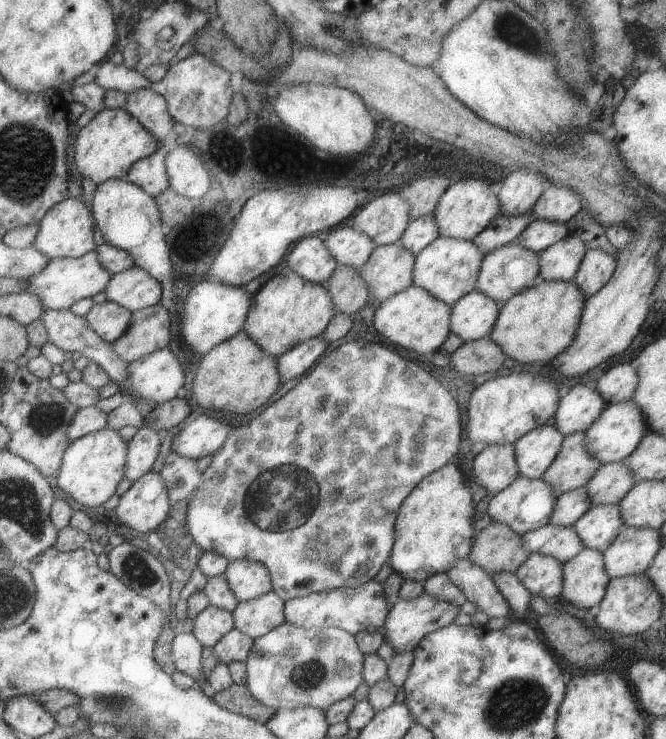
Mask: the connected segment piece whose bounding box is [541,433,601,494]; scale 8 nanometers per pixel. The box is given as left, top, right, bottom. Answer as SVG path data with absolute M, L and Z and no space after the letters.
M585 434L565 436L560 452L541 476L558 494L586 486L601 464L585 451Z

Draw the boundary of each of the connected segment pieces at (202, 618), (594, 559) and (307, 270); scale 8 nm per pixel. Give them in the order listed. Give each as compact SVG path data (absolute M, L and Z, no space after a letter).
M208 605L208 608L195 616L193 621L192 633L203 647L213 647L218 644L218 641L235 627L231 612L212 605Z
M584 548L563 564L561 596L578 608L590 608L604 598L610 579L603 554Z
M317 235L304 237L288 254L286 262L298 276L317 285L326 285L337 267L337 260L330 254L325 241Z

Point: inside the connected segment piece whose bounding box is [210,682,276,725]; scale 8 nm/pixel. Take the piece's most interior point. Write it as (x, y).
(236, 698)

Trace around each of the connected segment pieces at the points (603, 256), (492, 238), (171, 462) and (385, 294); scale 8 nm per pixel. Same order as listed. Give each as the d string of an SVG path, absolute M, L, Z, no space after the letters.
M600 249L587 250L572 282L588 298L611 279L616 267L617 260L610 253Z
M532 210L524 215L506 216L500 214L487 227L477 234L471 241L487 255L494 249L512 243L534 218Z
M173 451L168 454L160 473L172 503L190 499L203 481L196 461L181 457Z
M400 242L377 246L359 269L369 296L385 301L413 284L415 256Z

